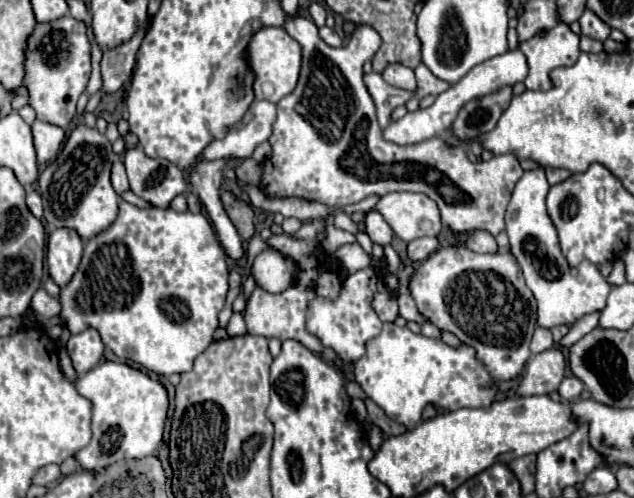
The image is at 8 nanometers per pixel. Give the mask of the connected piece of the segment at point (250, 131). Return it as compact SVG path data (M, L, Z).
M254 101L248 107L248 113L244 117L228 127L224 139L212 139L204 151L200 153L200 159L204 161L216 161L216 159L248 159L252 157L254 149L268 141L272 135L272 125L276 121L276 105L270 101Z

